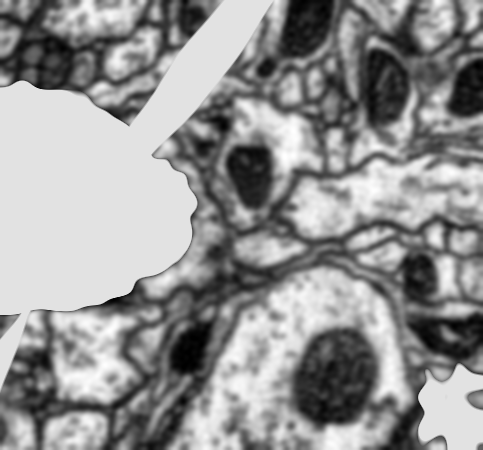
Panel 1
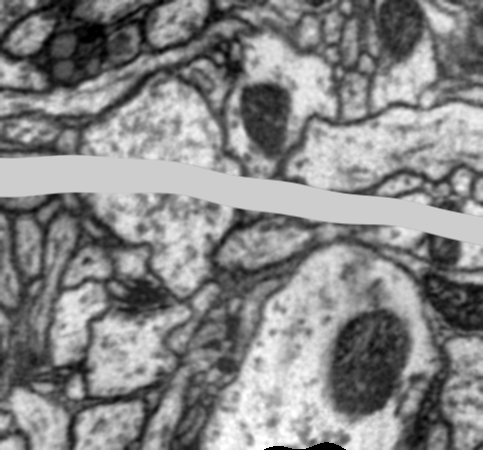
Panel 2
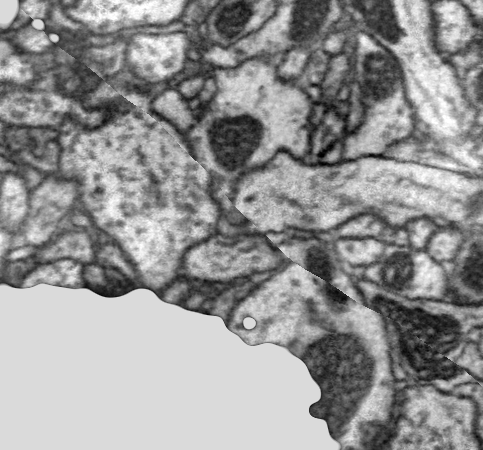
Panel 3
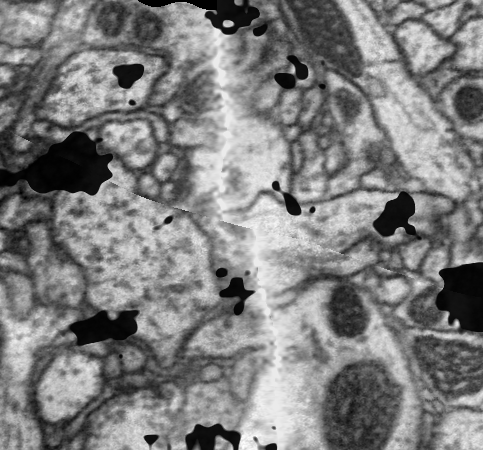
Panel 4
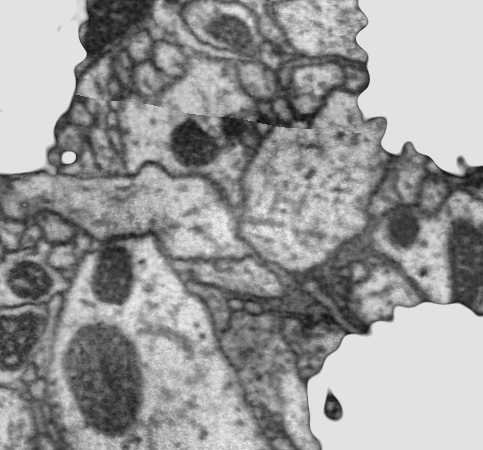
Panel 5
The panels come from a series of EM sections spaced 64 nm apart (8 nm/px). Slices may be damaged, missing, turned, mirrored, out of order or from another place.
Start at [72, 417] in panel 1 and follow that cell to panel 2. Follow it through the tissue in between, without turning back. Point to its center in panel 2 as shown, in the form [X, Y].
[101, 434]

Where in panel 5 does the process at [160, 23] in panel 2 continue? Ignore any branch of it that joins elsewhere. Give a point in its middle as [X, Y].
[308, 85]

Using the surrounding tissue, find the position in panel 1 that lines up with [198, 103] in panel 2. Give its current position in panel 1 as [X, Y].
[179, 149]

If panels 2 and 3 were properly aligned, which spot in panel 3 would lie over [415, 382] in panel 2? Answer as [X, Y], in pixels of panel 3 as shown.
[368, 423]

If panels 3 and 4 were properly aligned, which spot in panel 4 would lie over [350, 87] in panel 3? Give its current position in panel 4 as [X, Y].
[322, 125]

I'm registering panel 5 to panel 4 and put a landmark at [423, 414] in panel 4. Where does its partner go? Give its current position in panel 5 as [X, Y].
[43, 388]

